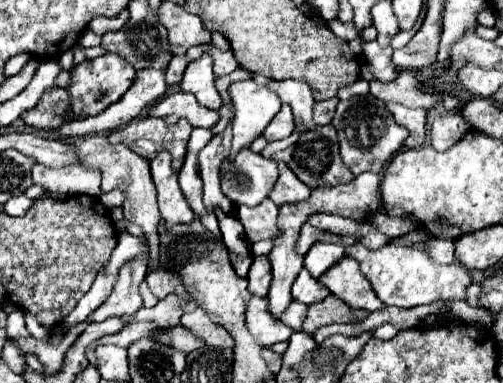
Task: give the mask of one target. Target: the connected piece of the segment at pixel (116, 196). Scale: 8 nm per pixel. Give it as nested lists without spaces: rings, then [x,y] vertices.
[[[112,190],[112,192],[100,196],[100,202],[102,202],[108,210],[112,210],[112,208],[116,208],[116,206],[122,206],[124,200],[126,200],[126,194],[122,194],[122,190]]]

